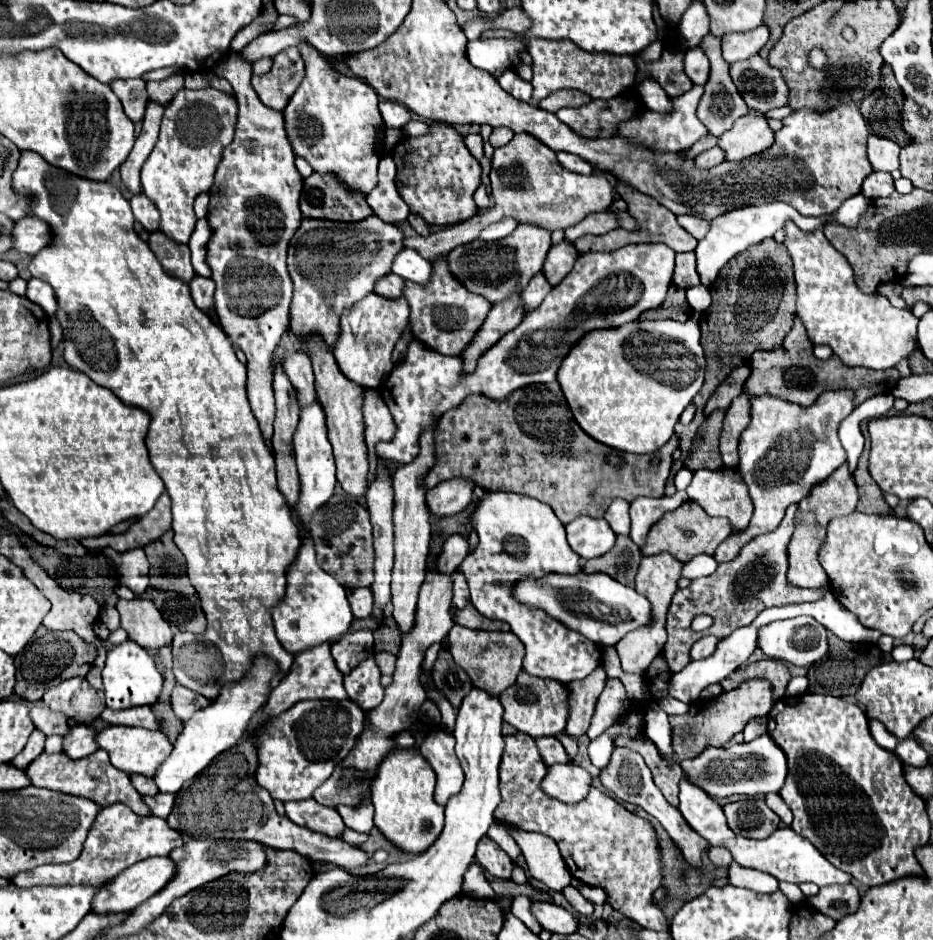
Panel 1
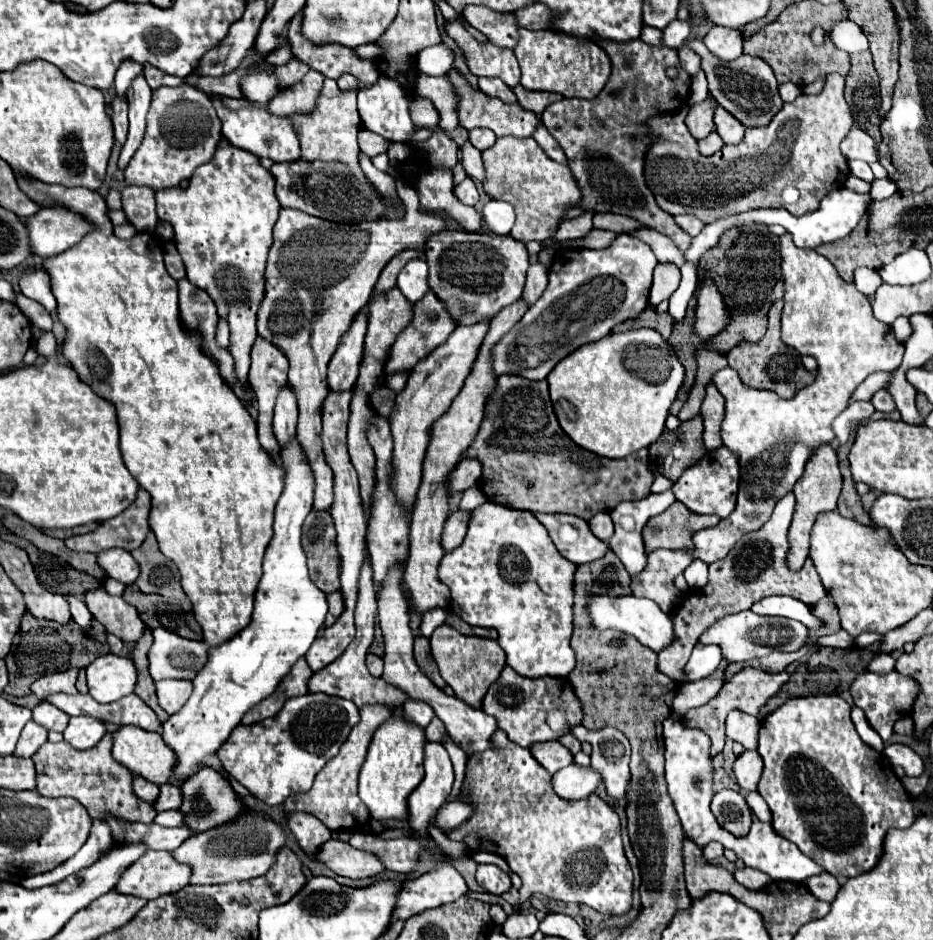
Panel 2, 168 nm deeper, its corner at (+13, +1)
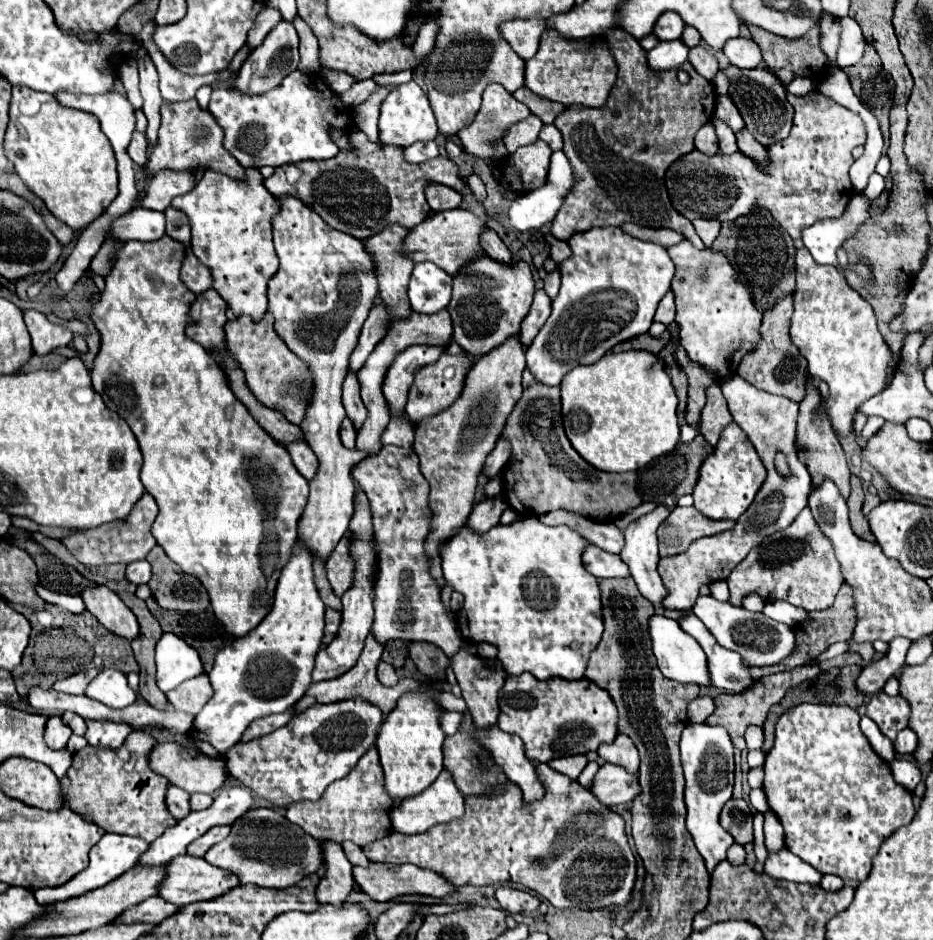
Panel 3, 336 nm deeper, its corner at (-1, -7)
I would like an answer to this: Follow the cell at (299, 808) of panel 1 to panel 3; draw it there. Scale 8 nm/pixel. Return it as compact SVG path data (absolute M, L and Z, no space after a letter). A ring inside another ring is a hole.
M324 843L322 853L324 853L324 861L326 861L326 875L318 883L316 899L318 899L318 903L340 905L346 901L346 897L354 889L352 865L348 863L346 855L342 853L340 845L336 845L336 843Z

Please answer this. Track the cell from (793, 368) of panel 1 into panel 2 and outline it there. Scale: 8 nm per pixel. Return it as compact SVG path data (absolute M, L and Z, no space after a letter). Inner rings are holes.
M776 301L770 307L770 313L768 313L768 331L766 331L766 335L758 343L744 341L744 343L736 345L726 355L726 359L728 359L728 365L738 371L744 385L754 387L754 389L768 389L768 391L778 393L782 399L792 399L796 391L800 391L802 387L810 385L816 379L818 371L808 371L800 363L800 353L796 349L788 347L780 339L780 313L782 313L782 301Z

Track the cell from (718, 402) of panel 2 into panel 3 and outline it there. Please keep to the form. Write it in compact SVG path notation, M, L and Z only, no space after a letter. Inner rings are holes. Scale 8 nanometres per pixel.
M718 383L710 385L706 389L706 405L700 411L700 435L714 447L718 443L718 437L722 433L722 429L732 423L732 415L726 407L722 389Z

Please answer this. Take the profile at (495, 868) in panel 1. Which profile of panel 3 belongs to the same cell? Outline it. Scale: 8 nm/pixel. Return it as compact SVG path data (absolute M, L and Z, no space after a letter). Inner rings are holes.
M498 887L496 899L500 907L508 913L520 913L520 911L534 911L540 907L540 899L528 891L514 889L514 887Z

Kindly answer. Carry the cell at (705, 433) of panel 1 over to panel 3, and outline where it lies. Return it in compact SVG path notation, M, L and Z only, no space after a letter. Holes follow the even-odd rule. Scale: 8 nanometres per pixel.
M698 435L692 443L678 443L672 453L654 459L648 467L638 471L638 491L640 491L642 499L644 501L654 501L654 503L664 505L672 511L676 507L674 499L678 499L680 495L692 493L692 489L698 481L698 469L710 453L712 453L712 447L704 441L702 435Z

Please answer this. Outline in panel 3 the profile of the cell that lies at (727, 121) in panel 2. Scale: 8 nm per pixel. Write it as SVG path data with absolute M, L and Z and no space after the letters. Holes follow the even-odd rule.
M720 95L716 99L716 109L714 109L714 117L722 119L724 123L728 123L732 127L732 131L740 131L744 129L744 121L734 105L734 101L728 95Z

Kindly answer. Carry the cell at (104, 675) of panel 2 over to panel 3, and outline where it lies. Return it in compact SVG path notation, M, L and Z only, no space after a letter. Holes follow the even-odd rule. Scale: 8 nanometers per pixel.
M102 669L84 691L86 697L100 701L112 709L128 707L136 701L136 691L128 687L126 675L116 669Z

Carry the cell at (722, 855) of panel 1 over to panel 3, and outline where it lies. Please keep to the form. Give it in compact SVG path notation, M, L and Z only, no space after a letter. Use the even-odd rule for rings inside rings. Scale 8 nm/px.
M732 845L728 849L728 861L732 865L742 865L746 861L746 851L744 851L744 845Z

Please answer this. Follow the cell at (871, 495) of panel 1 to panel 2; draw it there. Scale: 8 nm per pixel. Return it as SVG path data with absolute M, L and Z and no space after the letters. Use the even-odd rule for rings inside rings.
M842 445L842 447L838 449L840 471L842 471L842 477L844 477L844 489L842 489L842 495L840 495L840 499L838 499L838 511L840 511L842 517L856 519L856 521L862 523L862 525L872 525L870 515L868 515L868 511L864 511L862 501L860 501L860 495L858 495L856 489L854 489L856 485L854 485L854 479L852 479L852 473L850 473L850 465L848 465L850 447L852 447L852 445Z

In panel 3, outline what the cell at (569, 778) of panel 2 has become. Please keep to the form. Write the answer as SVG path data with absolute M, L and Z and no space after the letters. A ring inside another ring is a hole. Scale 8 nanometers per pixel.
M604 763L594 777L594 785L590 791L598 797L602 805L612 807L612 805L628 803L636 795L640 795L640 783L638 783L638 775L628 773L624 767Z

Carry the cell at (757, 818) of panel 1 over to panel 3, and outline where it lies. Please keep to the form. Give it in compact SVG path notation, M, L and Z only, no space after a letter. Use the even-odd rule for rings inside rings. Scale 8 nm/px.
M730 799L720 813L720 825L734 837L736 843L746 845L752 837L752 811L744 799Z

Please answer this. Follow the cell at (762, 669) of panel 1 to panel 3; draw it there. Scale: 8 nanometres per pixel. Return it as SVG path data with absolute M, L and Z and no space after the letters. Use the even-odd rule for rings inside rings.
M844 583L840 587L840 593L836 595L836 601L830 609L824 609L824 611L814 611L814 613L808 613L808 621L800 623L800 625L794 625L796 629L796 649L794 653L788 655L788 659L772 665L772 667L754 667L752 669L752 677L754 679L760 679L764 675L770 675L770 673L778 673L778 671L790 671L794 667L800 667L800 665L806 665L812 661L812 657L820 655L824 649L828 649L832 643L836 641L846 641L852 637L852 631L854 631L854 625L856 625L856 611L854 611L854 597L852 597L852 587L848 583Z

